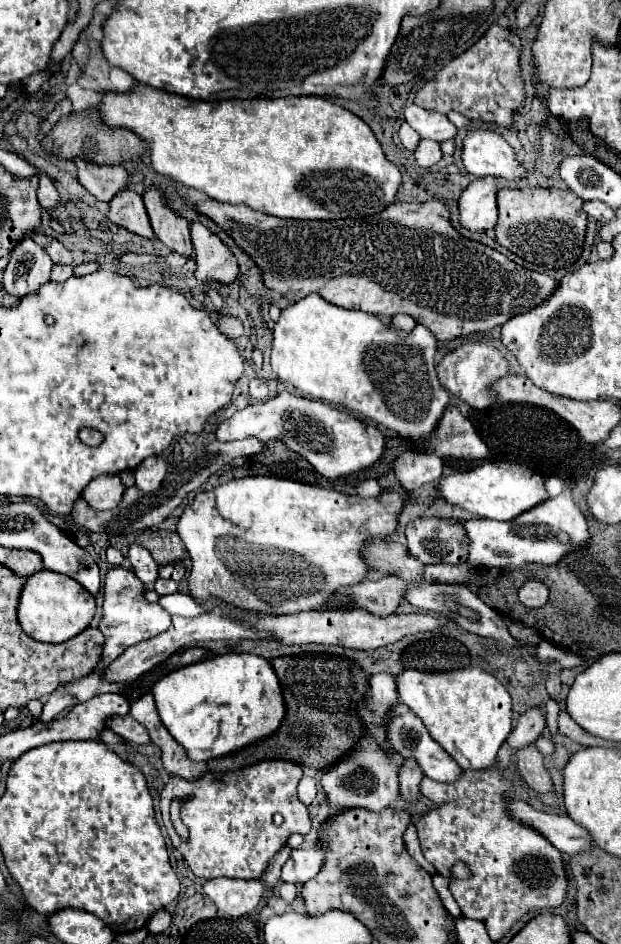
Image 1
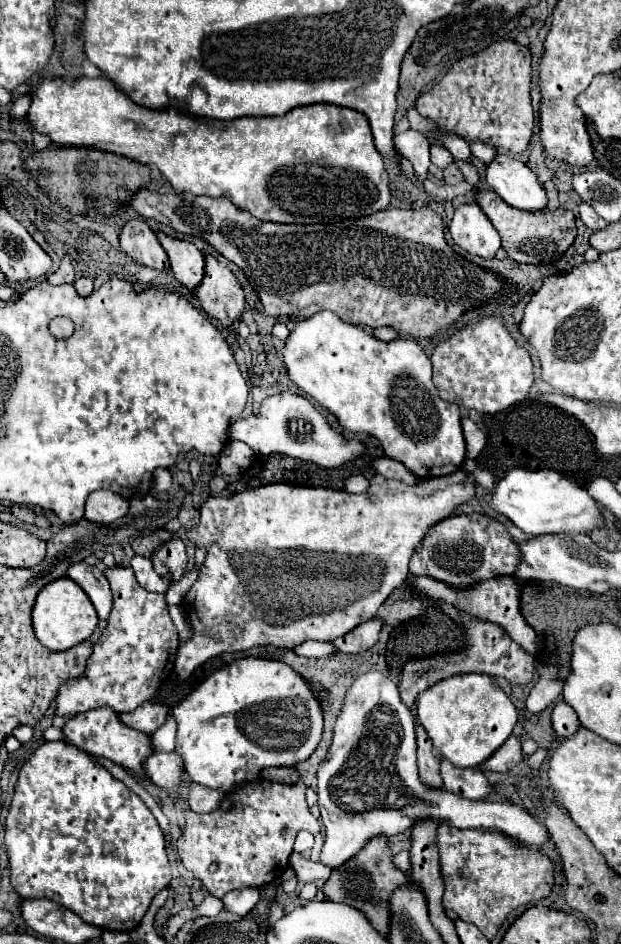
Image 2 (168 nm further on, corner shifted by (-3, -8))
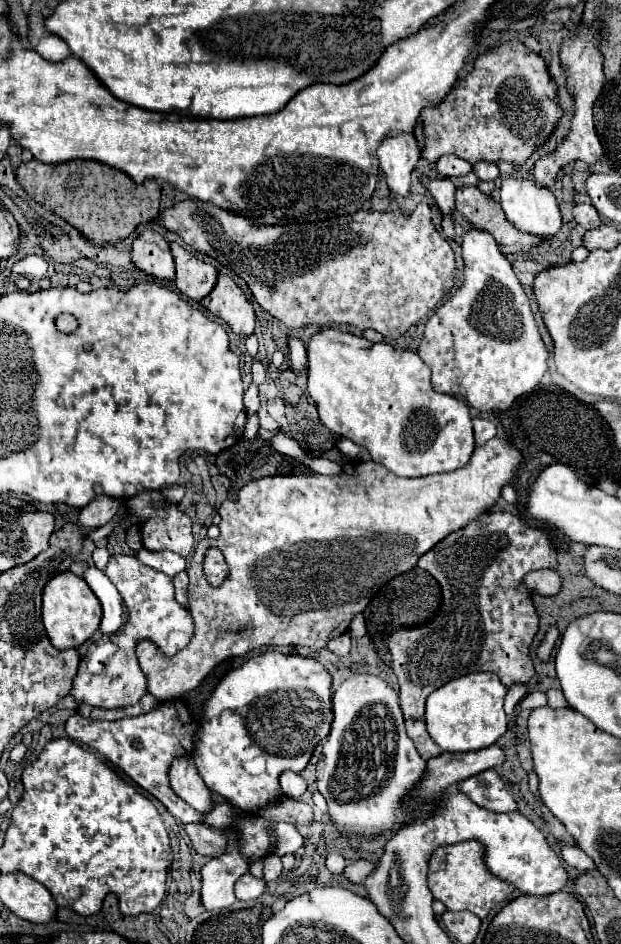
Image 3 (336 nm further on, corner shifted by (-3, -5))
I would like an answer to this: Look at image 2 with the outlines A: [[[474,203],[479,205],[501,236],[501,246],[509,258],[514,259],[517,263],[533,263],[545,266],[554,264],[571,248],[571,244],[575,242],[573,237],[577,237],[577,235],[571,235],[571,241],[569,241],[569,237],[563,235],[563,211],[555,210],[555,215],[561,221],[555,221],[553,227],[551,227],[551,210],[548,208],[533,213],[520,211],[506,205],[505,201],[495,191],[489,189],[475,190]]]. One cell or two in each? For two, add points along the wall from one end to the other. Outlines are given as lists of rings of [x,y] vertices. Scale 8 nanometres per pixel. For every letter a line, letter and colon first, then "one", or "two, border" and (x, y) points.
A: one

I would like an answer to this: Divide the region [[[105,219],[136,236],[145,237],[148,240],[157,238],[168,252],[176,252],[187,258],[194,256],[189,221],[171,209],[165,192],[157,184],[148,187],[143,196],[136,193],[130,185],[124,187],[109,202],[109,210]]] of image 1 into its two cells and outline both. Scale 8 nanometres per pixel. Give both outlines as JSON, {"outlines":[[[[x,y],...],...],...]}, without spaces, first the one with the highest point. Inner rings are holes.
{"outlines":[[[[157,184],[151,185],[143,195],[143,202],[155,238],[164,249],[187,258],[194,256],[189,221],[171,209],[165,192]]],[[[130,185],[112,197],[105,219],[125,228],[136,236],[145,237],[148,240],[155,238],[144,206],[143,196],[136,193]]]]}

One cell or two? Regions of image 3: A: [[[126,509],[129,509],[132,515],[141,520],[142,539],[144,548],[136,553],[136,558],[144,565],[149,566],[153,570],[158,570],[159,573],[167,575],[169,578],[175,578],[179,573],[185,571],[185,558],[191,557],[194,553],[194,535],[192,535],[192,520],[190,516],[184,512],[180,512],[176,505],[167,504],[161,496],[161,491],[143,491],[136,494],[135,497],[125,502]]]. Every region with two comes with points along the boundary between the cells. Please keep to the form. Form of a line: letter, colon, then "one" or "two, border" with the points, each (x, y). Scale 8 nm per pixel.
A: two, border (144, 548), (157, 551), (169, 549), (178, 553), (184, 559)

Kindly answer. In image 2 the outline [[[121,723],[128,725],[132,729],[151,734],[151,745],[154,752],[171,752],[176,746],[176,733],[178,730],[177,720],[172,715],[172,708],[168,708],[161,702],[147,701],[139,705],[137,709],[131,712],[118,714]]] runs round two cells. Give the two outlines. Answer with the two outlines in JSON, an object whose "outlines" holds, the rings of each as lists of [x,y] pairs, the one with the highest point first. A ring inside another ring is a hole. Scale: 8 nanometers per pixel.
{"outlines":[[[[147,701],[131,712],[118,714],[121,723],[143,733],[155,734],[165,724],[168,707],[161,702]]],[[[168,708],[165,724],[151,734],[151,745],[154,752],[171,752],[176,746],[177,720],[172,715],[172,708]]]]}

